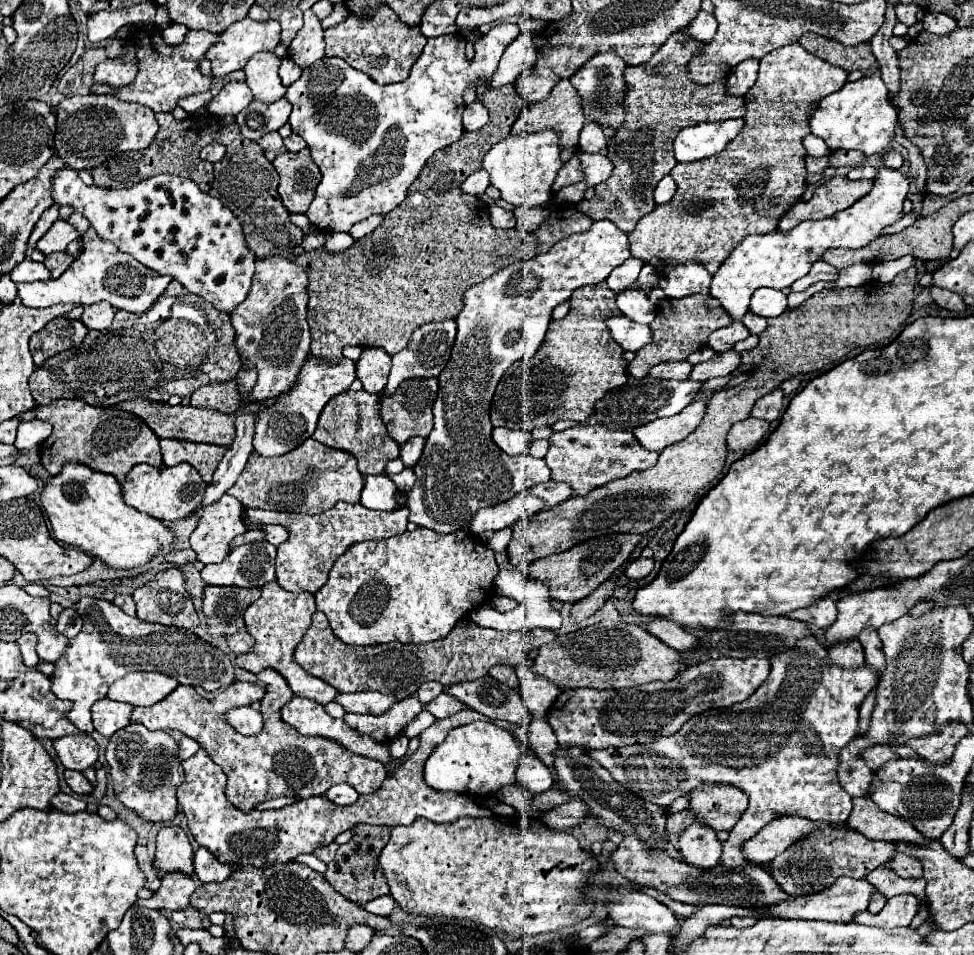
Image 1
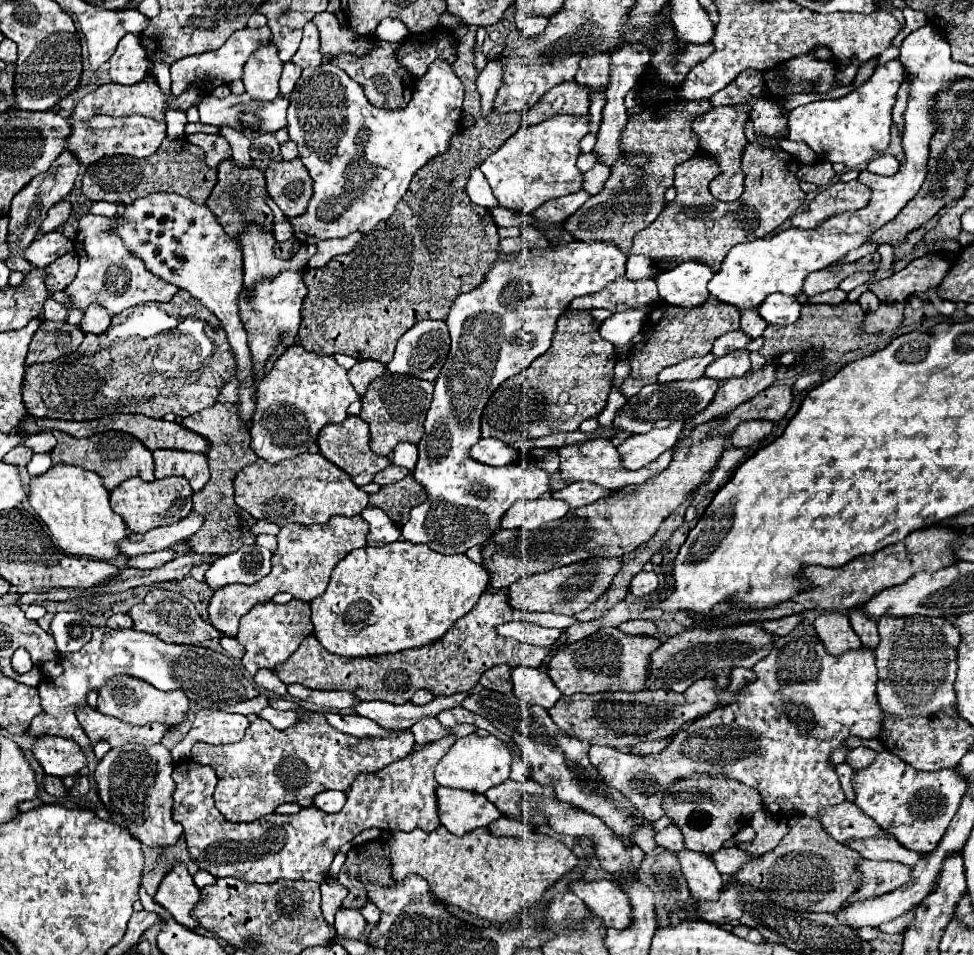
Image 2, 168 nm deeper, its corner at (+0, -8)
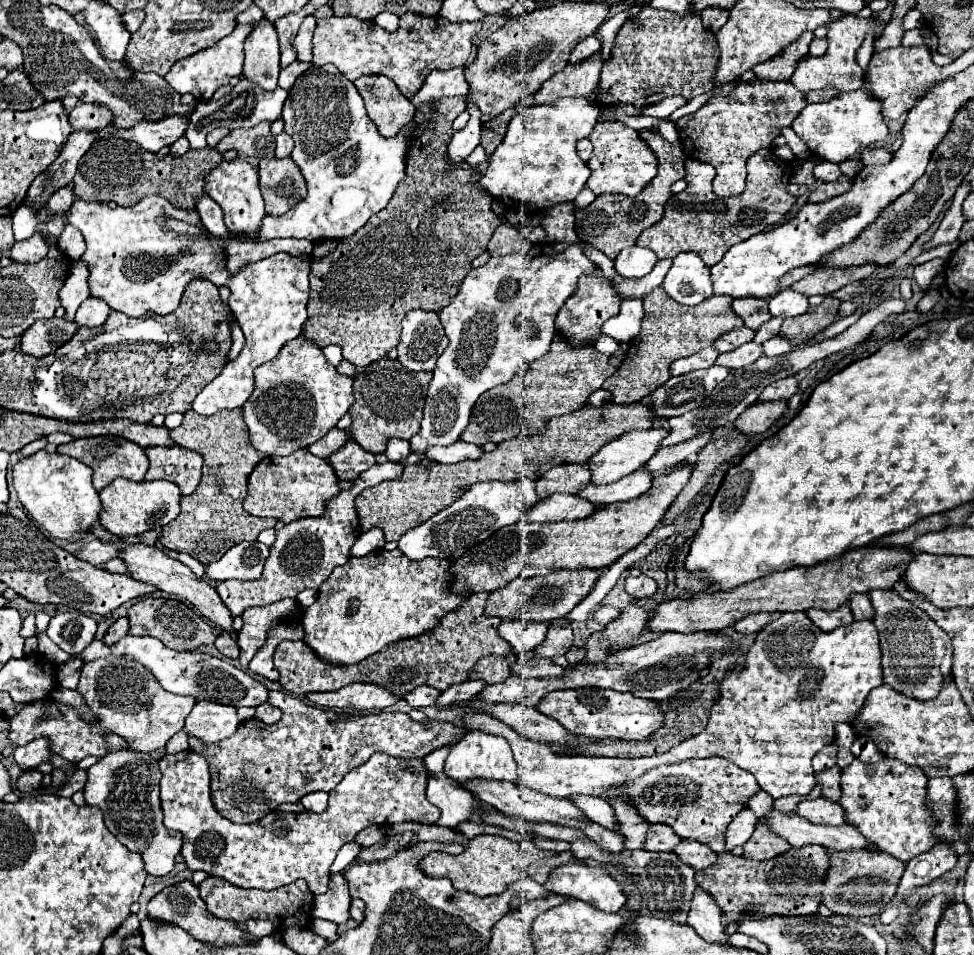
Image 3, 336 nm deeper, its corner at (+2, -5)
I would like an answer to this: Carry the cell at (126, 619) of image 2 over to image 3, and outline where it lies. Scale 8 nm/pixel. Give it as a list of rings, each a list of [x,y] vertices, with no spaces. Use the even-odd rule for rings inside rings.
[[[119,618],[119,620],[107,630],[103,642],[105,642],[107,646],[111,646],[111,644],[115,644],[119,638],[123,638],[123,636],[127,636],[127,634],[129,634],[129,620],[127,620],[127,618]]]

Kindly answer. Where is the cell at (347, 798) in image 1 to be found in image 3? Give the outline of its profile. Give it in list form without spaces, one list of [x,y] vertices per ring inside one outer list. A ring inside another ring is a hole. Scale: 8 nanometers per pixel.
[[[311,792],[311,794],[305,794],[301,798],[305,810],[309,812],[323,812],[327,808],[327,792]]]

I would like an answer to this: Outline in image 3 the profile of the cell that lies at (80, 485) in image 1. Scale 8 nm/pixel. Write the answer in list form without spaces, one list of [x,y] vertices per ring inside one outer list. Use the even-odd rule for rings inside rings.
[[[39,450],[27,458],[19,458],[13,466],[13,486],[23,508],[53,536],[81,538],[91,526],[99,526],[99,494],[91,486],[91,468],[63,454]]]

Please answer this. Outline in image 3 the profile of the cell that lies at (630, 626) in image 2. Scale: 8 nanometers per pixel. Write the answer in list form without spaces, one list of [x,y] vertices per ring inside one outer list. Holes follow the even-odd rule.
[[[599,606],[595,612],[593,612],[593,620],[599,622],[599,624],[607,624],[611,620],[615,620],[619,616],[619,610],[611,608],[611,606]]]

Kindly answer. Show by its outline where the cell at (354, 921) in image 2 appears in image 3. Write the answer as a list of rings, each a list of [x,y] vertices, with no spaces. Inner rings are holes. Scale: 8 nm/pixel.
[[[331,874],[329,878],[329,890],[321,896],[315,896],[311,914],[335,924],[347,922],[347,906],[351,904],[349,886],[343,874]]]

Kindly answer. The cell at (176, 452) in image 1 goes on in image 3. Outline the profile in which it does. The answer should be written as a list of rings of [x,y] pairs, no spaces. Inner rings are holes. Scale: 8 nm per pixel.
[[[153,446],[145,454],[149,458],[145,480],[173,482],[181,488],[183,496],[195,492],[201,482],[201,454],[179,446]]]

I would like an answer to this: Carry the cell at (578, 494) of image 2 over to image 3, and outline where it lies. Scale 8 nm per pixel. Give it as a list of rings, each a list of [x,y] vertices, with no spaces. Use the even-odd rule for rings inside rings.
[[[639,468],[611,484],[603,484],[603,486],[587,484],[587,488],[583,492],[579,492],[579,496],[587,498],[593,504],[627,502],[627,500],[633,500],[633,498],[639,498],[641,494],[645,494],[651,488],[651,484],[653,484],[653,474],[645,468]]]

